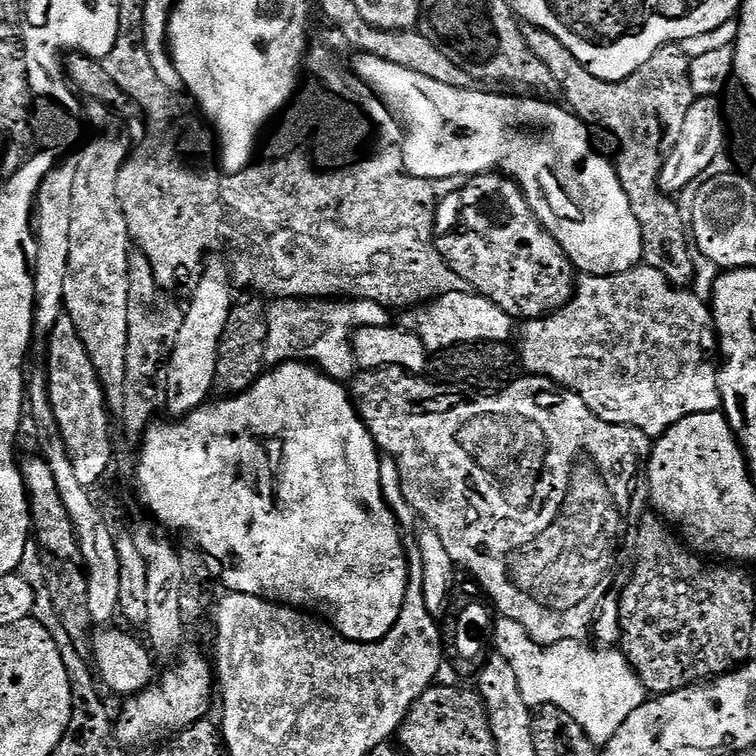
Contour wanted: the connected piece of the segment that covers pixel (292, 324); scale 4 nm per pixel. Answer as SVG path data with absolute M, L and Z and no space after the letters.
M332 298L277 299L267 305L266 311L268 314L268 355L273 365L303 362L319 368L331 380L341 382L348 382L348 379L351 381L357 375L355 372L358 372L356 353L352 350L354 333L361 328L386 328L390 324L390 320L388 320L389 309L369 300L344 298L337 302Z

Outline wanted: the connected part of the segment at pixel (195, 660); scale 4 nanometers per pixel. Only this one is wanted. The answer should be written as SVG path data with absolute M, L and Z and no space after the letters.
M196 652L183 653L182 658L175 661L172 670L165 674L160 684L160 692L145 690L129 699L124 713L114 724L114 740L120 744L140 744L147 736L155 732L168 732L171 728L183 730L192 724L201 723L208 712L208 703L214 700L214 668Z

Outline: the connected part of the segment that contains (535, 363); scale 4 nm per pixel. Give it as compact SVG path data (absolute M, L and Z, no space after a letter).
M637 266L623 272L617 276L586 276L581 275L575 281L572 301L566 307L560 308L542 320L529 320L519 329L518 340L520 336L520 360L524 363L524 368L534 375L540 376L545 381L551 382L561 389L569 388L569 393L574 394L575 399L586 402L602 422L617 424L623 428L637 428L642 430L649 438L659 438L664 433L675 428L682 421L690 419L691 416L701 416L711 412L719 412L722 408L720 399L720 370L718 363L718 337L716 335L716 322L712 318L711 307L704 304L695 296L691 290L681 290L670 283L663 274L654 268L647 266Z

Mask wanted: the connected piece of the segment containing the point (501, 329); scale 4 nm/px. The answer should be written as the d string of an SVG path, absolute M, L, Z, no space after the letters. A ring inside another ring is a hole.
M471 291L448 292L437 295L431 302L425 302L403 313L403 327L412 335L421 340L429 353L447 353L461 346L469 344L503 344L513 339L513 317L508 316L494 302L490 302L485 296L473 294Z

